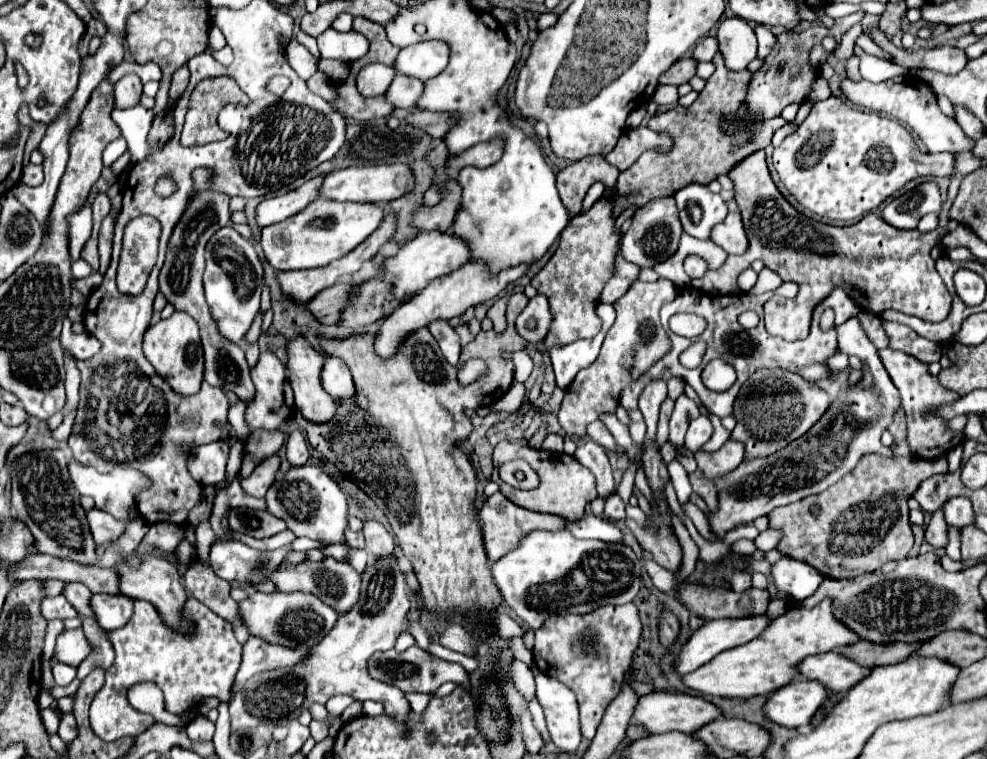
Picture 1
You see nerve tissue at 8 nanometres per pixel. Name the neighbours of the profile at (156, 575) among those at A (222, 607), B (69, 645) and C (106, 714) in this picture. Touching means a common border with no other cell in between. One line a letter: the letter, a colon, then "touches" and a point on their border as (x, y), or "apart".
A: touches (183, 583)
B: apart
C: touches (164, 620)

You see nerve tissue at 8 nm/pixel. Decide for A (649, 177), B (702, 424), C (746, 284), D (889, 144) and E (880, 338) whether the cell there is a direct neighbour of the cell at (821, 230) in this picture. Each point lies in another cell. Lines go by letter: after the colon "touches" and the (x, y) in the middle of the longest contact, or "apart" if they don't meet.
A: touches (733, 168)
B: apart
C: touches (739, 274)
D: touches (846, 226)
E: touches (871, 314)

